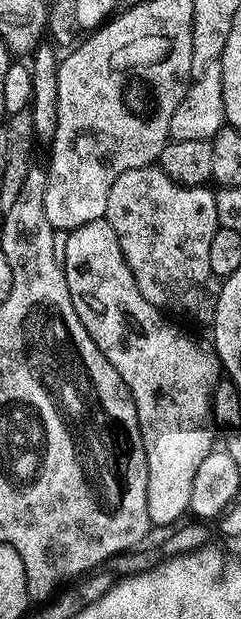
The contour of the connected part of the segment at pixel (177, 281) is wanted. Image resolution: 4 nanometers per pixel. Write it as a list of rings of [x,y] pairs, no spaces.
[[[157,164],[131,168],[131,172],[123,172],[123,176],[111,184],[105,213],[111,228],[115,228],[115,236],[119,236],[119,248],[123,248],[123,256],[135,276],[135,284],[139,292],[143,292],[143,300],[170,315],[182,314],[193,322],[205,324],[213,321],[219,289],[219,280],[211,272],[211,240],[219,228],[216,193],[209,189],[208,185],[180,186]]]

